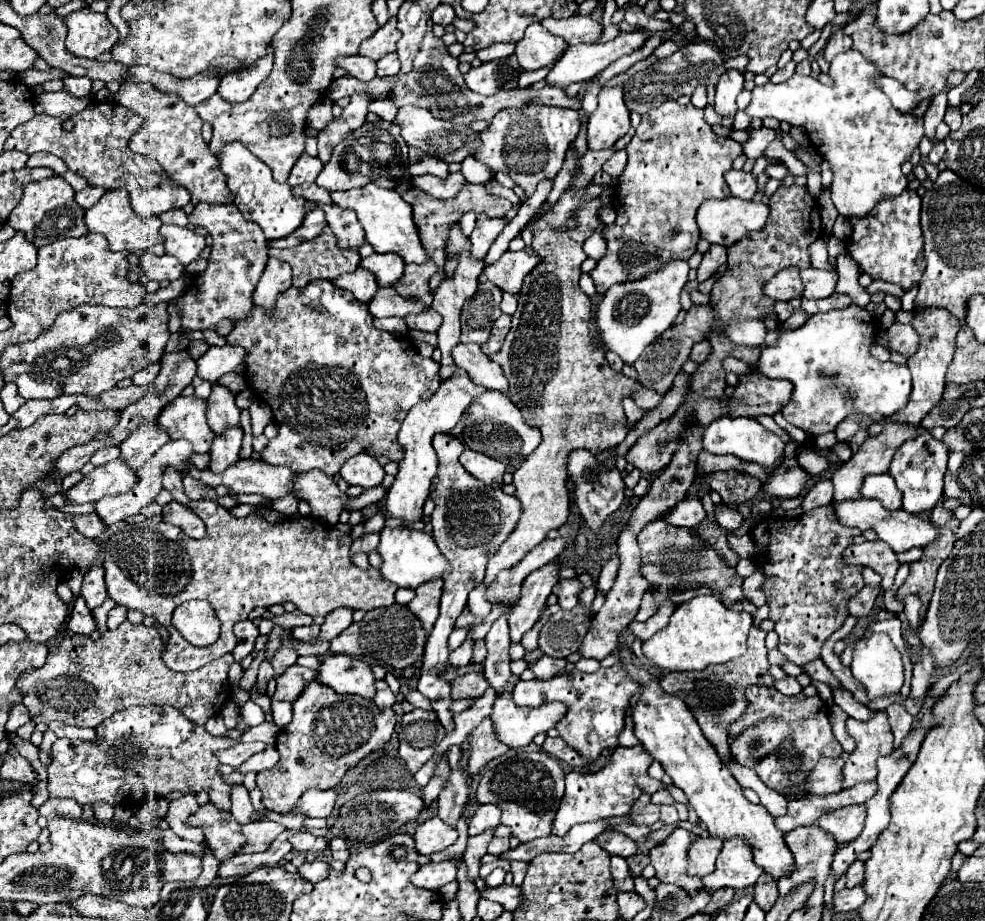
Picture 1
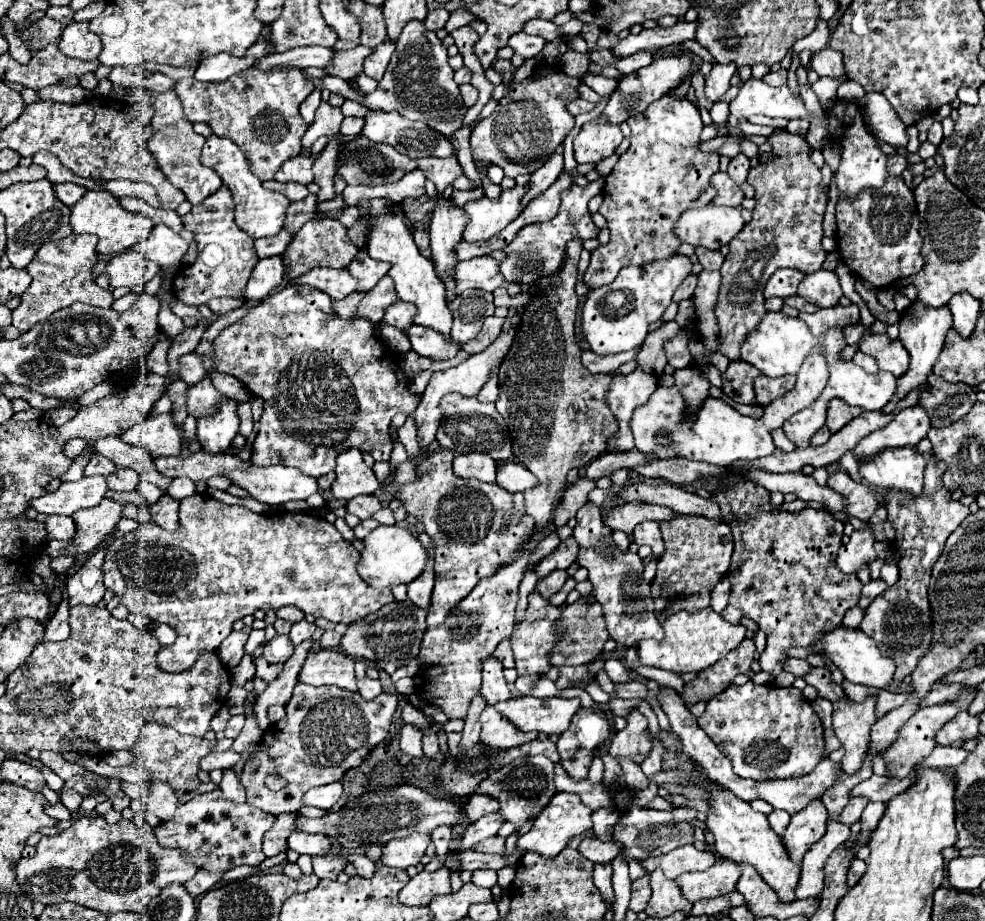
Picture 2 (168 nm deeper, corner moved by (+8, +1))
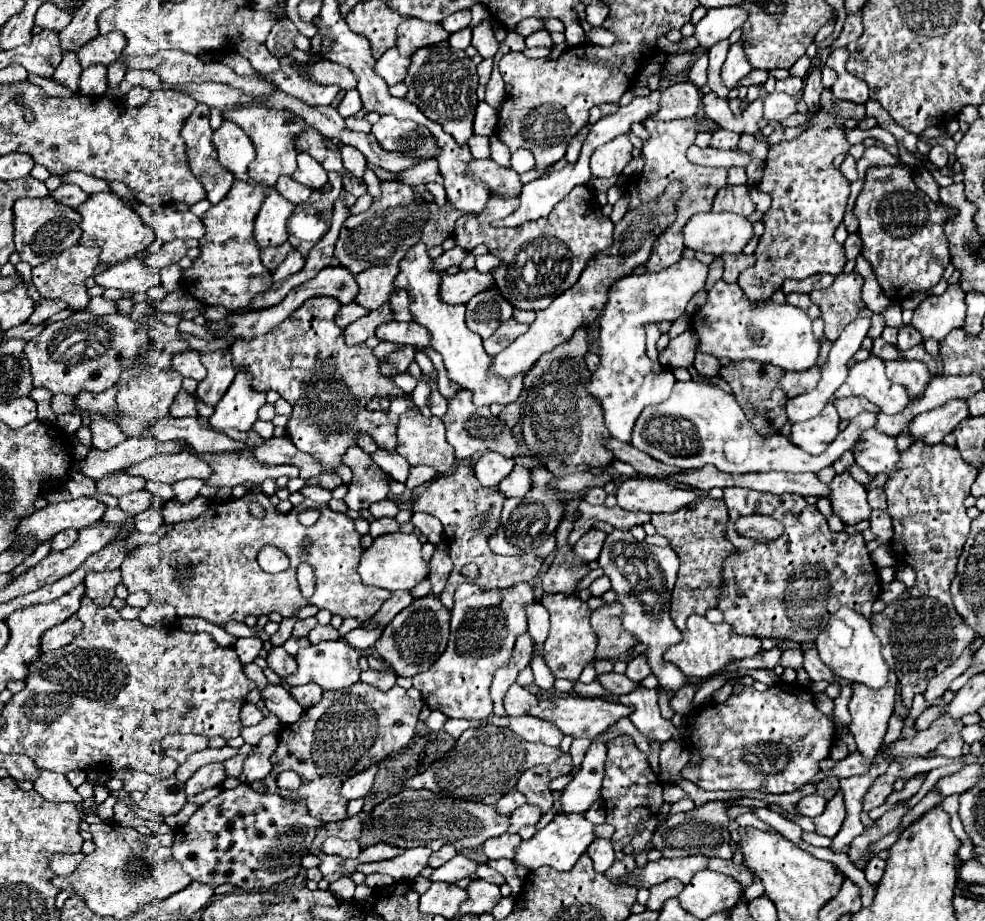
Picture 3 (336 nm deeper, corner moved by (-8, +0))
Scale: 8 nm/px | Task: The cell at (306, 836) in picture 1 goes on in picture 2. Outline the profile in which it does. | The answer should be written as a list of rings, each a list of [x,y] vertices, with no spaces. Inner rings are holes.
[[[292,833],[288,839],[288,847],[296,853],[304,855],[328,855],[332,849],[332,839],[328,835],[312,835],[312,833]]]

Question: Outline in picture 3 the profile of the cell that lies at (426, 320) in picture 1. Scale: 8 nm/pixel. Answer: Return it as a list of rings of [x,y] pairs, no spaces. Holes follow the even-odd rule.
[[[396,290],[394,296],[390,298],[392,304],[392,312],[394,312],[394,320],[402,320],[402,322],[412,322],[412,314],[410,314],[410,296],[404,290]]]

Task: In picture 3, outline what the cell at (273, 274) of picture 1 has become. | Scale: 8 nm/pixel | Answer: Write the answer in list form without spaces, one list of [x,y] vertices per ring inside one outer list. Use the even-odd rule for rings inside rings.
[[[292,250],[286,256],[286,260],[272,272],[272,282],[280,282],[280,280],[284,280],[284,278],[288,278],[288,276],[292,276],[296,272],[300,272],[302,266],[304,266],[304,258],[300,256],[298,250]]]

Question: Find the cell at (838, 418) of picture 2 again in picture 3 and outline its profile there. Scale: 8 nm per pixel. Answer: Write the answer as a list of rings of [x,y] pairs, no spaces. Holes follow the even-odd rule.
[[[860,396],[834,400],[834,406],[836,406],[836,410],[838,410],[842,420],[852,420],[852,418],[856,418],[862,412],[874,412],[874,414],[880,412],[878,406],[874,406],[872,402],[868,402],[866,398],[860,398]]]

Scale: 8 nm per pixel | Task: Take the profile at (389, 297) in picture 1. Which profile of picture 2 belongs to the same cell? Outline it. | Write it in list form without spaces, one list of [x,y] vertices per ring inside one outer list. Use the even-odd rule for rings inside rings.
[[[352,293],[352,295],[348,295],[348,297],[344,297],[344,299],[340,299],[340,301],[334,301],[332,305],[332,311],[340,317],[340,319],[352,319],[354,317],[354,313],[356,313],[356,305],[358,305],[358,301],[362,299],[364,295],[362,293]]]

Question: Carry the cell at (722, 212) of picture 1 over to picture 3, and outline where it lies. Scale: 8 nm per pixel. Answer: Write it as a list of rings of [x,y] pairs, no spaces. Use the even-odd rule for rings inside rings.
[[[700,212],[700,214],[694,214],[688,224],[684,226],[682,230],[684,234],[684,244],[686,248],[692,248],[692,250],[700,250],[700,252],[710,252],[714,256],[720,256],[724,252],[730,252],[730,254],[738,254],[742,252],[742,248],[748,244],[748,240],[754,236],[754,226],[752,222],[746,218],[746,216],[740,216],[740,214],[728,214],[728,212]]]

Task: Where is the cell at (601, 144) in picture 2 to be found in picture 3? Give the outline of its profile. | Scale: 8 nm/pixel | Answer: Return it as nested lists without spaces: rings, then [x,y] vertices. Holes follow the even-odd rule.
[[[628,134],[616,136],[614,140],[598,146],[590,160],[592,174],[600,176],[600,178],[620,174],[624,170],[624,166],[632,160],[632,150],[634,150],[634,146],[632,146]]]

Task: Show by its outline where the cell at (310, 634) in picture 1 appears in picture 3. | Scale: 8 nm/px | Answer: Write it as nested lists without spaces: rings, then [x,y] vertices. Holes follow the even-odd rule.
[[[330,624],[328,626],[316,626],[316,628],[312,628],[310,630],[310,634],[308,634],[308,640],[312,642],[312,644],[318,644],[318,642],[324,642],[324,640],[338,640],[340,638],[340,634],[338,634],[338,630],[336,628],[332,628]]]

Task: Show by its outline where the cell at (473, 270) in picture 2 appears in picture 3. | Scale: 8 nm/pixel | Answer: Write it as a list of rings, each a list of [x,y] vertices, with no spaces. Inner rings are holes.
[[[476,268],[472,270],[460,270],[456,274],[444,274],[442,284],[440,284],[440,296],[444,296],[444,302],[448,304],[466,304],[472,296],[494,288],[494,276],[492,272],[478,272]]]

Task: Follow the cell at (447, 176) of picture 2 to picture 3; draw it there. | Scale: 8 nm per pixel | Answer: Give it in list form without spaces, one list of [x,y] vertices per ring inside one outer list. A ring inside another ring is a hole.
[[[472,160],[464,170],[466,178],[480,180],[486,184],[488,192],[500,198],[516,198],[522,190],[520,178],[514,170],[498,166],[494,160]]]

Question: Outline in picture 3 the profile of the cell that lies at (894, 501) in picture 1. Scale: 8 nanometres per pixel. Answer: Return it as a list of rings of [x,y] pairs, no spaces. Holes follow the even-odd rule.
[[[850,472],[834,476],[832,480],[832,510],[844,524],[858,524],[868,520],[872,508],[866,500],[866,488],[852,478]]]

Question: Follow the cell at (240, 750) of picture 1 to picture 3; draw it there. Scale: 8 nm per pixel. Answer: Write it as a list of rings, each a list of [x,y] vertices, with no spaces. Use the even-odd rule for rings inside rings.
[[[222,762],[206,764],[206,766],[202,766],[200,770],[196,770],[188,778],[188,782],[184,784],[186,786],[186,794],[188,796],[196,796],[204,788],[210,788],[210,786],[216,786],[216,784],[224,782],[224,778],[226,778],[226,772],[224,772],[224,764]]]

